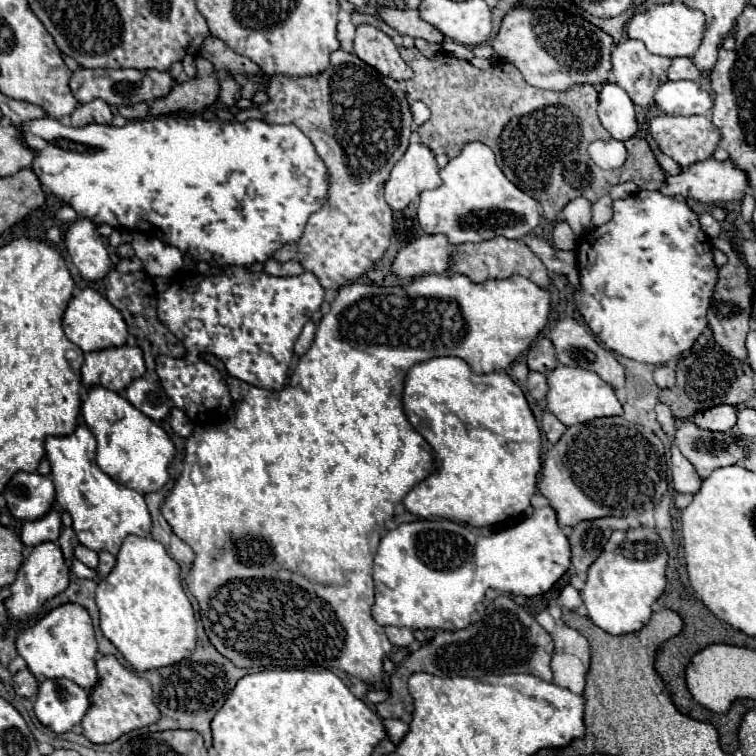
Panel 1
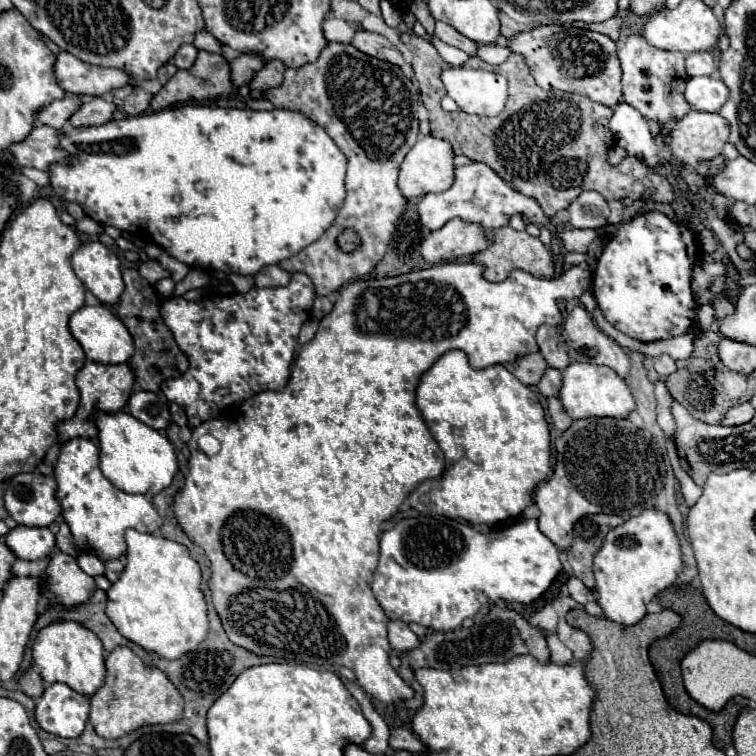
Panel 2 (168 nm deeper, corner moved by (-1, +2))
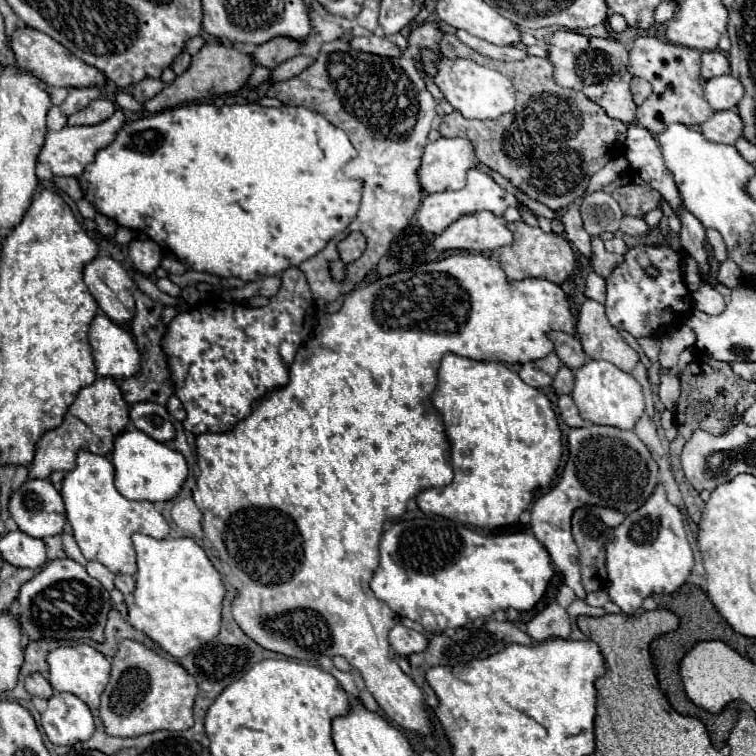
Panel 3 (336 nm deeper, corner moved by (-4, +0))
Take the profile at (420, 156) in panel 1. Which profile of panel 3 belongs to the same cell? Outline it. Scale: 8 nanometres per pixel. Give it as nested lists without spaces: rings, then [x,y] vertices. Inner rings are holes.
[[[437,139],[425,147],[419,181],[425,193],[463,189],[465,175],[477,165],[469,139]]]

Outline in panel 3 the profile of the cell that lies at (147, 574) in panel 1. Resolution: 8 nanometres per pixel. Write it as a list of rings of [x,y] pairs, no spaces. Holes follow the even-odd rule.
[[[135,533],[133,543],[139,571],[129,623],[147,633],[175,659],[209,643],[219,633],[221,607],[227,591],[205,551],[191,537],[153,539]]]

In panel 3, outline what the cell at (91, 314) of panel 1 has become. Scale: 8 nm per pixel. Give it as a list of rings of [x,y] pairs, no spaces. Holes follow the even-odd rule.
[[[99,313],[93,319],[89,343],[93,347],[97,375],[121,381],[139,373],[141,355],[137,351],[135,339],[109,317]]]

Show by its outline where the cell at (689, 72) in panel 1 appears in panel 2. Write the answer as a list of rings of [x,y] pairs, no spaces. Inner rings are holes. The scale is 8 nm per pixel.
[[[698,51],[698,53],[690,53],[686,57],[686,73],[692,75],[712,75],[716,71],[716,63],[714,57],[708,51]]]

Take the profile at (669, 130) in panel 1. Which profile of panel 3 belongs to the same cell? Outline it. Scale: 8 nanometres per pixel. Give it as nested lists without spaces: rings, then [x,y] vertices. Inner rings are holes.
[[[733,109],[717,111],[699,129],[701,129],[701,133],[707,139],[713,139],[715,143],[729,143],[729,145],[733,145],[741,137],[741,133],[743,133],[743,121],[741,121],[741,117]]]

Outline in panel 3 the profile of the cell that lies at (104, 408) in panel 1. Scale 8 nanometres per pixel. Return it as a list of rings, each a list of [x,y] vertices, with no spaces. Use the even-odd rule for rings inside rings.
[[[133,429],[125,431],[115,439],[115,449],[111,455],[115,467],[115,487],[125,499],[131,501],[169,501],[177,497],[183,481],[187,479],[185,457],[163,443],[157,443],[149,435]]]

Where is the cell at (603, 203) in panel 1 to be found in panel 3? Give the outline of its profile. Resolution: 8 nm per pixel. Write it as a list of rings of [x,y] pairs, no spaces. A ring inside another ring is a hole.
[[[625,215],[621,219],[621,231],[625,235],[633,235],[633,237],[641,237],[641,235],[647,235],[649,233],[649,227],[643,219],[637,219],[637,217],[631,217],[631,215]]]

